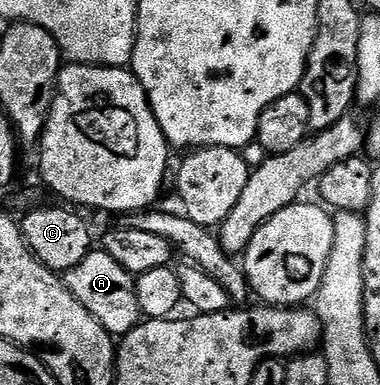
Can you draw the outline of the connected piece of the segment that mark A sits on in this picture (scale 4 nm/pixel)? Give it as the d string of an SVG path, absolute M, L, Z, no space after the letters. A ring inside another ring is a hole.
M102 250L89 252L88 257L82 263L74 266L69 272L63 273L62 279L70 290L70 294L74 294L74 298L78 298L78 302L82 302L82 306L86 306L86 310L90 310L90 314L94 314L94 318L98 318L100 325L113 338L127 336L128 333L136 329L137 324L141 323L142 317L136 293L136 277L131 276L126 270L122 270L122 266L118 266L118 262L114 262L114 258L110 258L110 254L106 254Z

